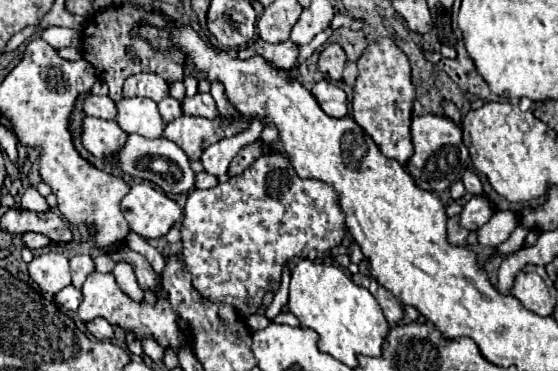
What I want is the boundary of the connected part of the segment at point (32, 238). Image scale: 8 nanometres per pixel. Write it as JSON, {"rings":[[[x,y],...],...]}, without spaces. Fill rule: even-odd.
{"rings":[[[26,232],[26,234],[22,234],[22,244],[26,246],[26,248],[30,248],[30,250],[38,250],[38,248],[44,248],[44,246],[48,246],[48,236],[40,236],[40,234],[36,234],[36,232]]]}

